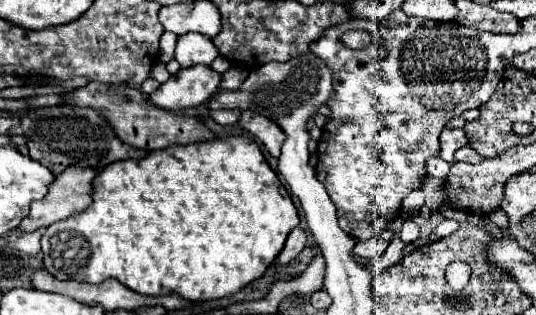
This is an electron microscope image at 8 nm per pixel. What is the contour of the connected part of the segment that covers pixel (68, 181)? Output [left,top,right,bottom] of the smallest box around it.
[20,167,98,231]

